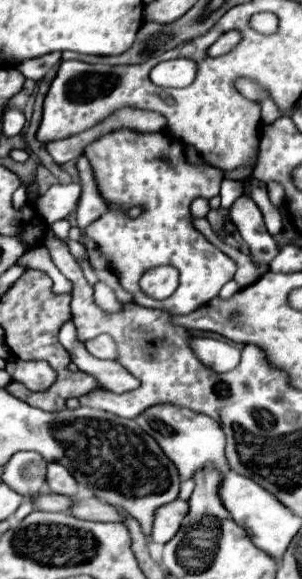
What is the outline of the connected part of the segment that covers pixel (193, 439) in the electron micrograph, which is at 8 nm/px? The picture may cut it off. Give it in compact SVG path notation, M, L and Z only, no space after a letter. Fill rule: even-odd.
M155 404L153 408L147 408L145 412L141 412L135 418L135 422L159 442L167 458L175 462L175 466L179 468L181 478L191 478L199 468L203 468L203 464L209 464L209 462L215 464L221 472L227 470L227 462L223 456L225 436L221 426L213 418L193 412L189 408L179 408L175 404Z

